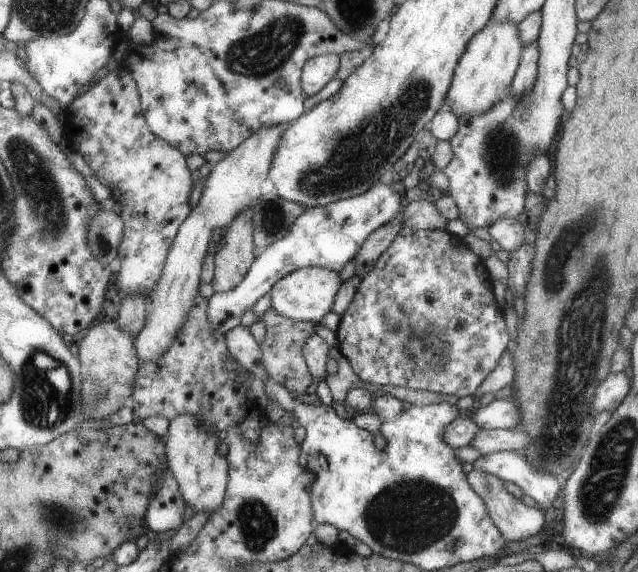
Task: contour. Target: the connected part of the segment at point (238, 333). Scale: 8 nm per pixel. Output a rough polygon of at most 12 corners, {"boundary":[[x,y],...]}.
{"boundary":[[237,325],[224,334],[228,352],[255,379],[268,374],[248,328]]}

